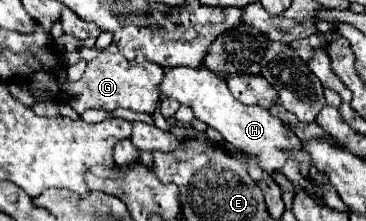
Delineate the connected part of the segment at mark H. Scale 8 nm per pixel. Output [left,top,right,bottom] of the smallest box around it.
[159,66,311,176]

